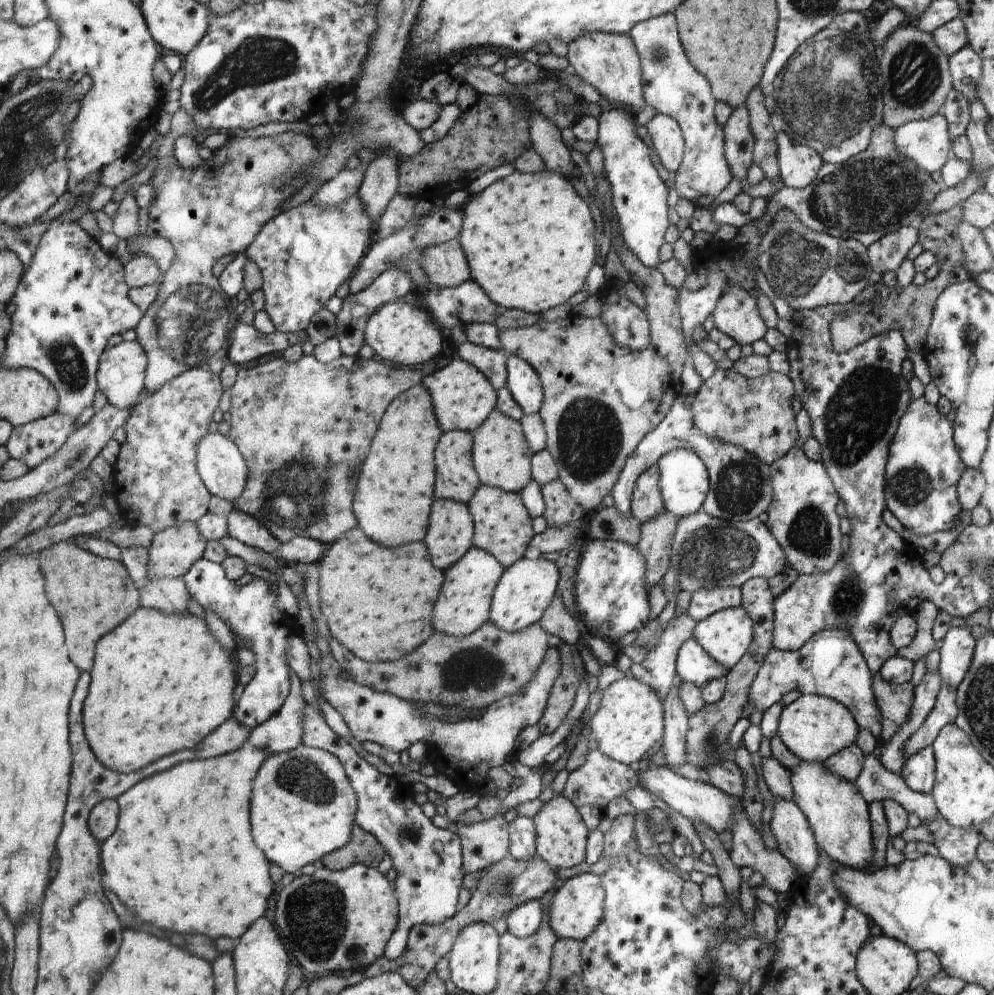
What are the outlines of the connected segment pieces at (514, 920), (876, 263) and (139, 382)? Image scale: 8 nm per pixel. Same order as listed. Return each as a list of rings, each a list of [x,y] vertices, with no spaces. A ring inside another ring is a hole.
[[[540,899],[528,900],[522,906],[516,906],[505,916],[507,932],[521,939],[532,936],[539,930],[544,912]]]
[[[914,226],[900,228],[899,231],[883,236],[867,247],[870,268],[882,275],[890,271],[896,272],[916,243],[918,232]]]
[[[124,341],[118,346],[107,347],[100,364],[100,388],[107,396],[108,401],[116,408],[133,408],[140,396],[147,388],[147,370],[149,369],[149,356],[147,348],[138,341]]]

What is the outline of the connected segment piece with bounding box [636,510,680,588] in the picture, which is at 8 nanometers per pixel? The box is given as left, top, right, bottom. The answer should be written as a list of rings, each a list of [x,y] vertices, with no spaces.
[[[667,510],[654,519],[641,523],[641,535],[636,548],[647,558],[647,586],[652,588],[667,574],[672,543],[680,518]]]

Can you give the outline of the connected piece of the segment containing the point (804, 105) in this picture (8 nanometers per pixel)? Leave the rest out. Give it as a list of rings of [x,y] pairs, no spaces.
[[[822,30],[811,37],[812,40],[808,40],[808,44],[804,44],[804,48],[792,58],[792,64],[780,72],[780,80],[776,80],[772,124],[778,134],[786,132],[794,142],[815,149],[823,157],[824,163],[844,164],[870,147],[875,128],[883,124],[879,48],[872,44],[866,33],[844,32],[830,36],[830,32]]]

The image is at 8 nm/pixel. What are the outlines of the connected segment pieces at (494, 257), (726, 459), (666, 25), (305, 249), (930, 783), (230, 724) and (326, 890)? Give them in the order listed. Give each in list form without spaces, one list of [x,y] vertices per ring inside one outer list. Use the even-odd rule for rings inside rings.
[[[515,170],[470,197],[463,210],[458,237],[472,279],[501,309],[524,309],[542,315],[565,304],[568,298],[582,290],[586,276],[596,262],[594,222],[588,204],[576,194],[570,179],[566,180],[564,175],[555,172],[521,173]]]
[[[681,393],[680,398],[675,400],[667,418],[642,440],[638,450],[627,460],[627,464],[612,491],[614,508],[624,518],[631,516],[632,495],[639,477],[668,452],[675,451],[676,448],[687,448],[702,458],[710,473],[710,490],[702,506],[704,512],[707,512],[708,516],[711,517],[736,522],[755,519],[762,512],[766,512],[771,503],[774,502],[775,489],[772,488],[770,465],[764,464],[759,456],[746,452],[741,446],[724,444],[724,441],[716,440],[700,432],[700,429],[696,428],[695,425],[691,401],[687,398],[687,395]]]
[[[675,13],[663,14],[646,19],[642,23],[636,24],[628,35],[635,40],[636,48],[639,49],[639,56],[642,58],[643,67],[643,95],[646,97],[647,105],[652,106],[656,112],[663,115],[675,117],[680,125],[684,139],[684,154],[678,170],[675,172],[674,190],[680,198],[692,202],[695,207],[710,206],[716,196],[730,184],[735,177],[728,170],[728,162],[724,160],[724,132],[718,126],[714,118],[714,106],[717,100],[710,94],[710,81],[699,69],[695,67],[687,56],[687,51],[679,37],[678,21]]]
[[[358,194],[330,208],[322,208],[310,199],[282,211],[256,235],[245,254],[260,268],[265,296],[263,310],[276,331],[306,330],[312,316],[326,304],[336,288],[350,278],[354,264],[358,266],[366,252],[370,219],[367,206]]]
[[[930,745],[905,760],[900,776],[908,788],[930,795],[936,783],[935,762],[935,751]]]
[[[234,714],[232,718],[224,723],[218,731],[214,732],[202,746],[202,756],[204,758],[218,758],[218,756],[224,756],[224,754],[230,754],[234,750],[238,750],[246,740],[248,740],[248,734],[251,730],[244,728],[236,718]]]
[[[358,863],[341,871],[332,871],[331,869],[311,868],[305,871],[302,876],[294,877],[294,880],[287,886],[279,886],[278,899],[274,916],[277,927],[283,933],[284,940],[288,941],[288,948],[292,951],[294,960],[302,967],[308,978],[322,977],[329,973],[344,973],[347,970],[363,971],[370,967],[372,962],[380,959],[382,952],[386,950],[386,942],[395,934],[396,927],[399,926],[399,900],[394,898],[394,890],[388,884],[388,880],[380,874],[378,868],[368,867],[365,864]]]

